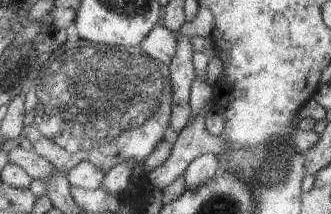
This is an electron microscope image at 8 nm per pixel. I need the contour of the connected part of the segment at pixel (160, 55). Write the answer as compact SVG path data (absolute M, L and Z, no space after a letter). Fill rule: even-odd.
M156 25L138 48L150 58L169 66L177 51L177 36L169 28Z

